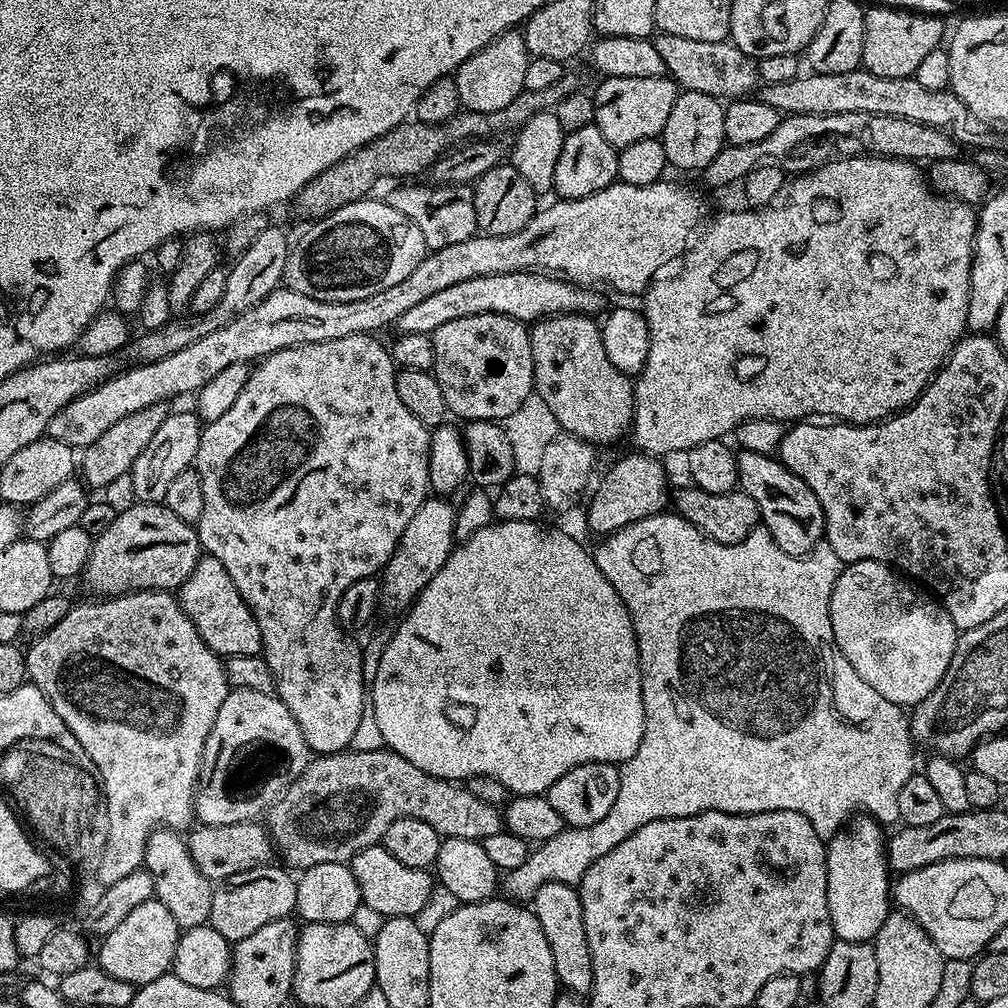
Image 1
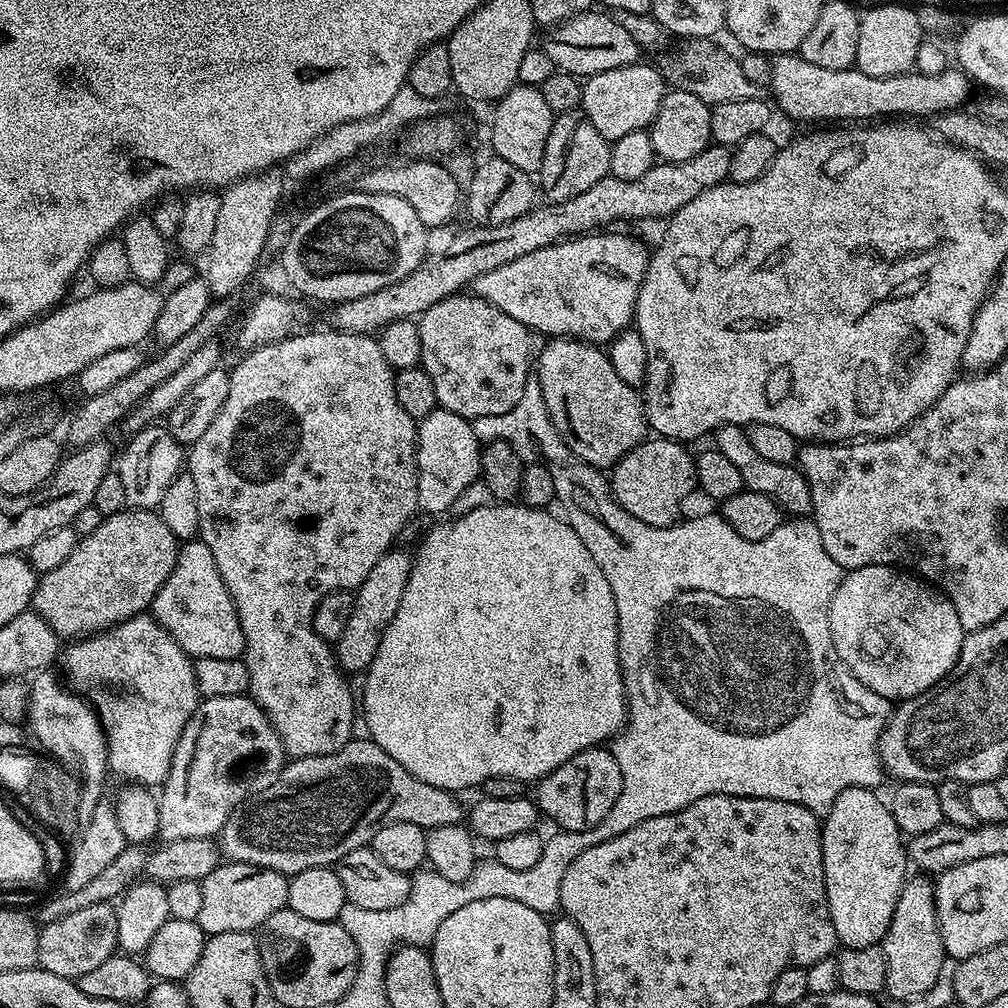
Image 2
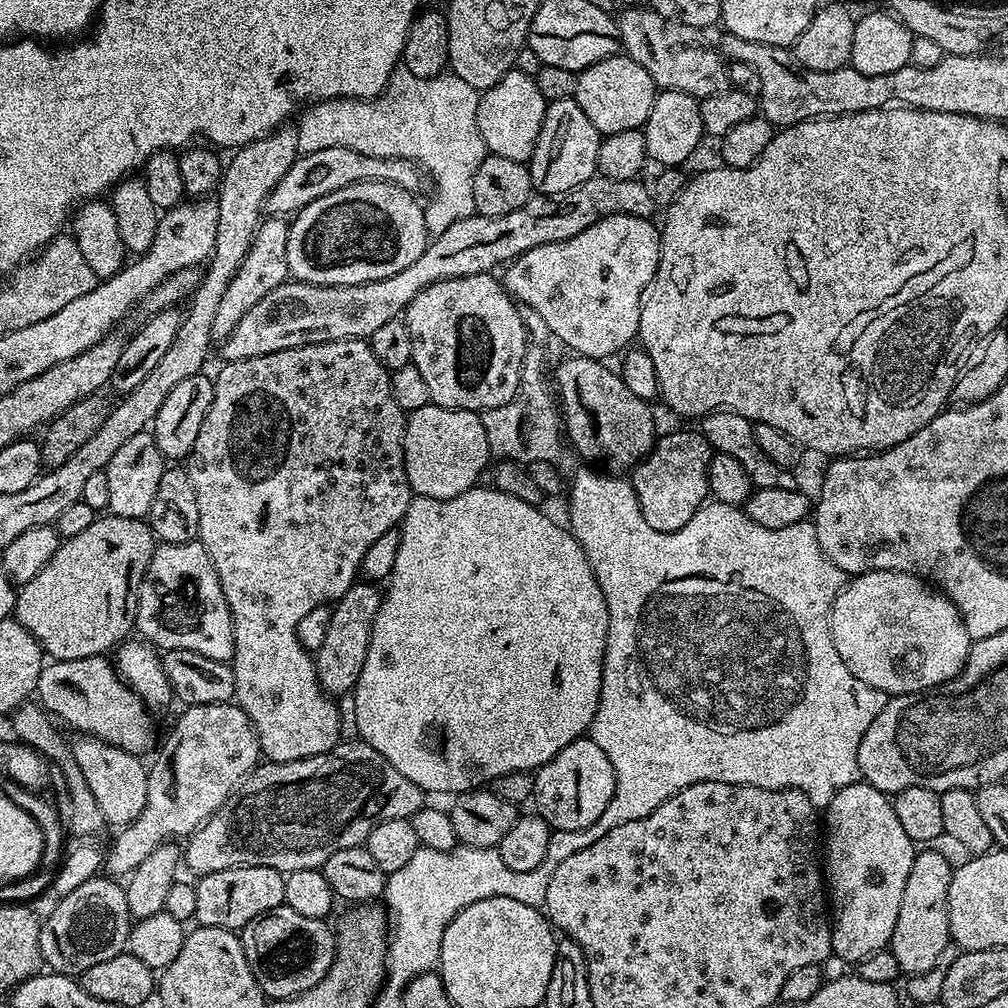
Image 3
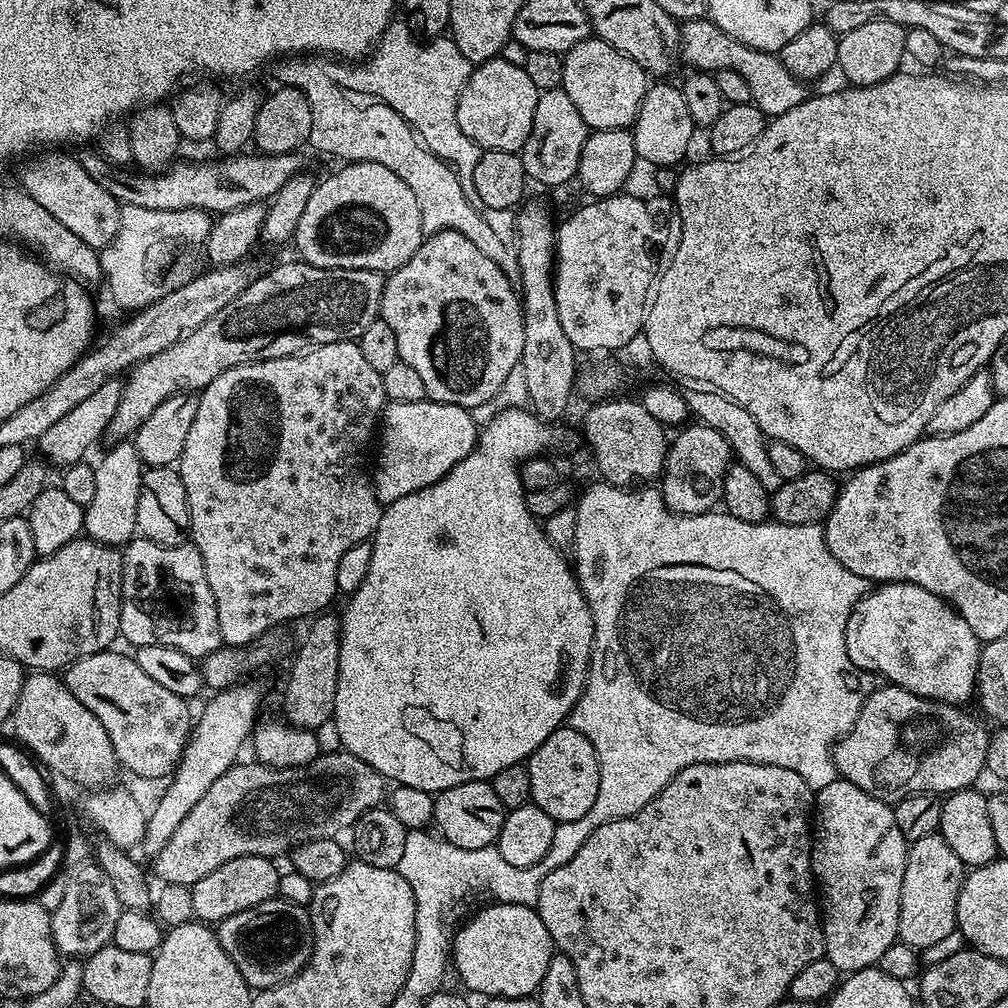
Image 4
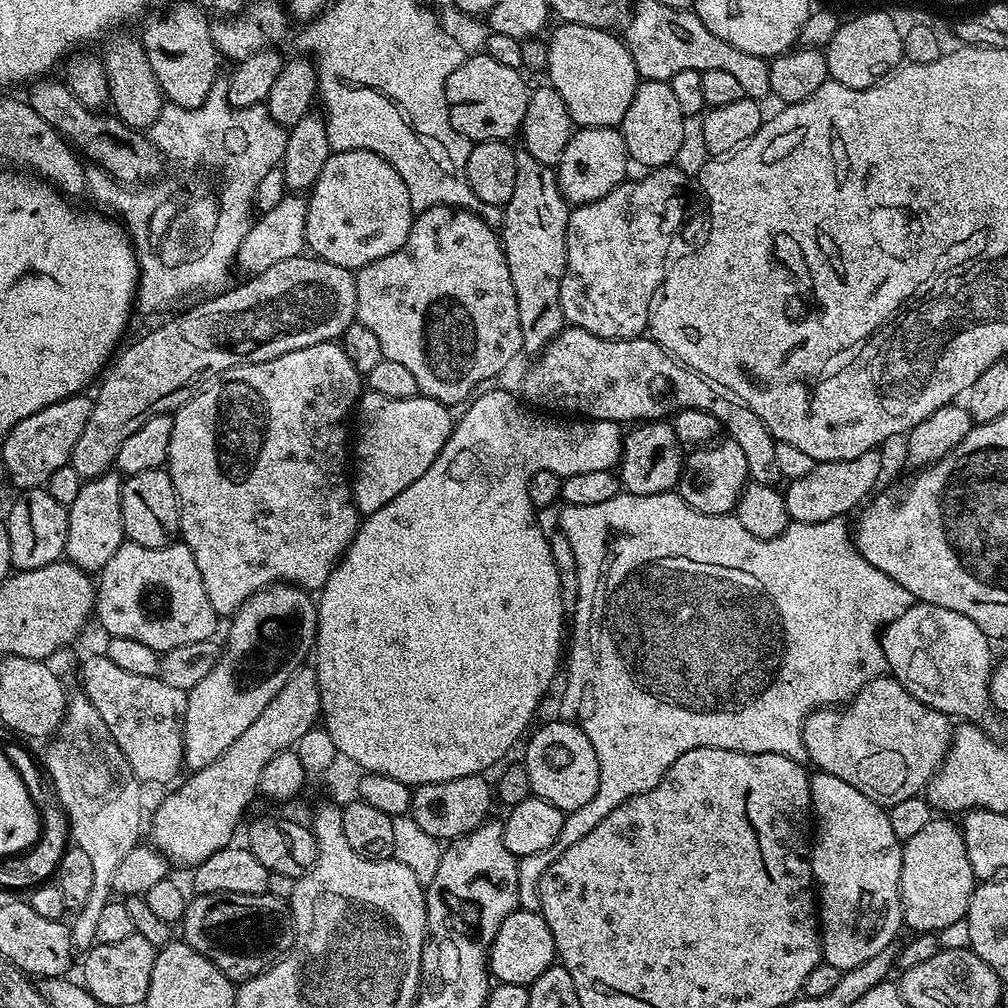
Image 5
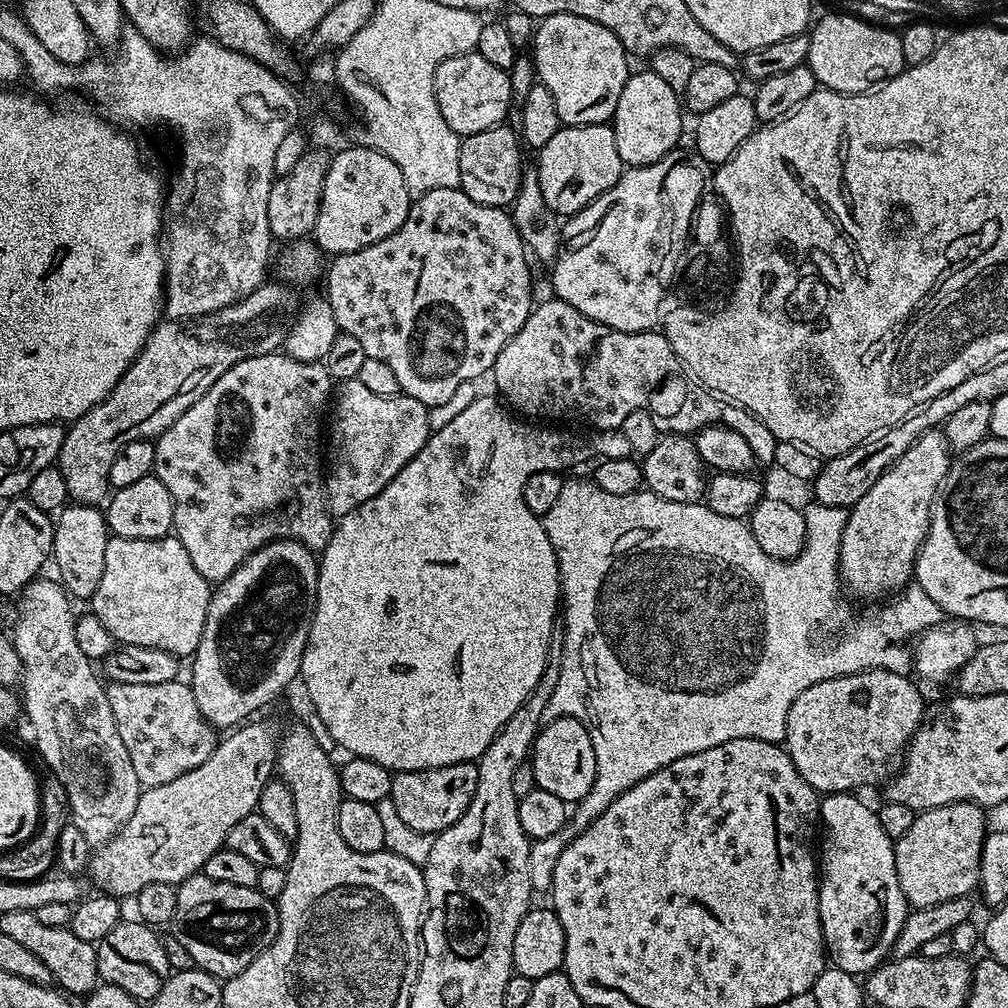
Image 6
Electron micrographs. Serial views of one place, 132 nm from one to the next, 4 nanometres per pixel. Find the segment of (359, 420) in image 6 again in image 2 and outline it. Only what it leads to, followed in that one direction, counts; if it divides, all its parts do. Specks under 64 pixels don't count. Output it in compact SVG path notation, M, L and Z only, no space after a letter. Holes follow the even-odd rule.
M436 407L416 430L416 473L418 474L418 505L428 512L444 512L456 504L456 499L480 480L480 453L482 442L474 434L472 421L445 408Z

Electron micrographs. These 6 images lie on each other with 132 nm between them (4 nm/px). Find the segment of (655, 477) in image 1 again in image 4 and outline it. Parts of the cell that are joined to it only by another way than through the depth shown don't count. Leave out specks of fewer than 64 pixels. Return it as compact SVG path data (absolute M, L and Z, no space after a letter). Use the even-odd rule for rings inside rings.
M699 422L689 423L677 432L680 433L676 437L671 437L668 456L664 459L664 471L658 480L664 504L679 516L697 516L713 511L724 499L726 470L734 460L732 447L726 438L722 438L722 434L718 434L718 430Z

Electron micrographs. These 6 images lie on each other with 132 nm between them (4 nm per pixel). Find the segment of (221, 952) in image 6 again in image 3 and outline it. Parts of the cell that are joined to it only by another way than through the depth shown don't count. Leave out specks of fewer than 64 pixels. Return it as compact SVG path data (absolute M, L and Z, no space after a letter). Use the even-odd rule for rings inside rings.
M281 906L239 929L246 962L250 962L250 970L269 1001L289 1000L322 982L336 957L336 934L326 925L324 920L306 918Z

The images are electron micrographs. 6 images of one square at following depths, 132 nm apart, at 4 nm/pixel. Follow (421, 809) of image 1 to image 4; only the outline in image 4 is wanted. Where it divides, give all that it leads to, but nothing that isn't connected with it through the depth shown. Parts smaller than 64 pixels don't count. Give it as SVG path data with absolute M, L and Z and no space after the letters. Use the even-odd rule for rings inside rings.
M343 750L335 751L325 751L305 768L271 768L259 762L233 764L222 778L218 778L218 782L214 782L214 786L210 786L210 790L206 790L206 794L202 794L198 806L182 818L182 826L178 826L170 836L170 842L162 846L154 858L157 878L165 880L168 886L191 886L206 878L206 874L218 870L218 866L230 858L277 858L283 852L291 853L294 846L315 840L331 840L347 828L348 831L355 829L368 811L385 803L386 781L374 766L366 766L362 758L354 758L354 754Z

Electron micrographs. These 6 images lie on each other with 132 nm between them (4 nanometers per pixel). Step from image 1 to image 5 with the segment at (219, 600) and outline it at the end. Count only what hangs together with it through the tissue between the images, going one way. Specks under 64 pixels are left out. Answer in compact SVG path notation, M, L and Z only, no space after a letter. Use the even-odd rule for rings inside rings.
M126 542L114 550L114 558L98 573L94 616L109 637L134 638L134 642L142 642L161 654L186 646L186 642L202 642L217 635L216 611L206 598L198 562L183 542L161 548Z

